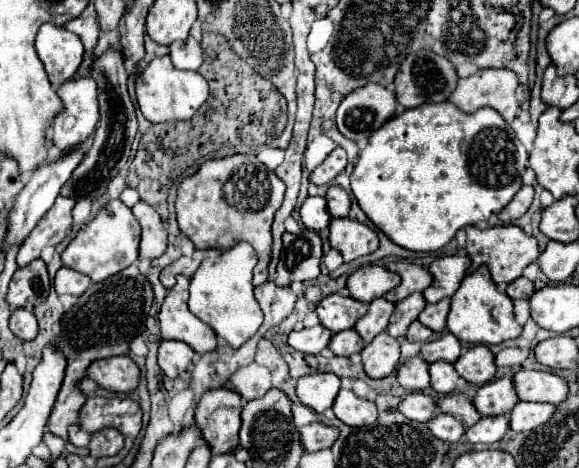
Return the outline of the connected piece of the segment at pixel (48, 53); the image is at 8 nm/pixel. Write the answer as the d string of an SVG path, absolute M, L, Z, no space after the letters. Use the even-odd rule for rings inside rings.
M44 23L36 35L36 53L46 67L48 79L54 89L72 79L82 63L84 47L78 35L64 27Z

